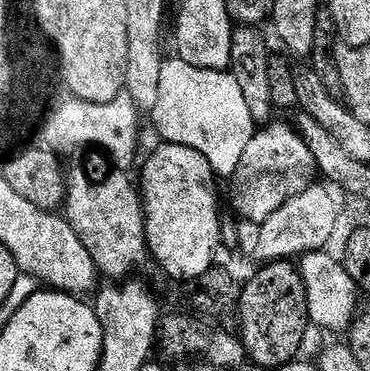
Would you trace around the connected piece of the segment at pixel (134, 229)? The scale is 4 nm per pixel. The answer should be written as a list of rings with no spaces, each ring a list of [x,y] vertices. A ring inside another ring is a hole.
[[[68,168],[66,172],[66,195],[62,205],[63,215],[69,226],[78,234],[78,238],[90,250],[97,269],[108,277],[118,277],[124,272],[134,270],[134,262],[143,265],[146,254],[143,249],[127,252],[124,246],[130,237],[143,239],[144,235],[144,210],[142,196],[132,185],[129,173],[116,170],[111,173],[111,183],[107,187],[91,188],[88,183],[93,180],[89,173],[84,173],[80,168]],[[112,260],[120,260],[112,266]]]

